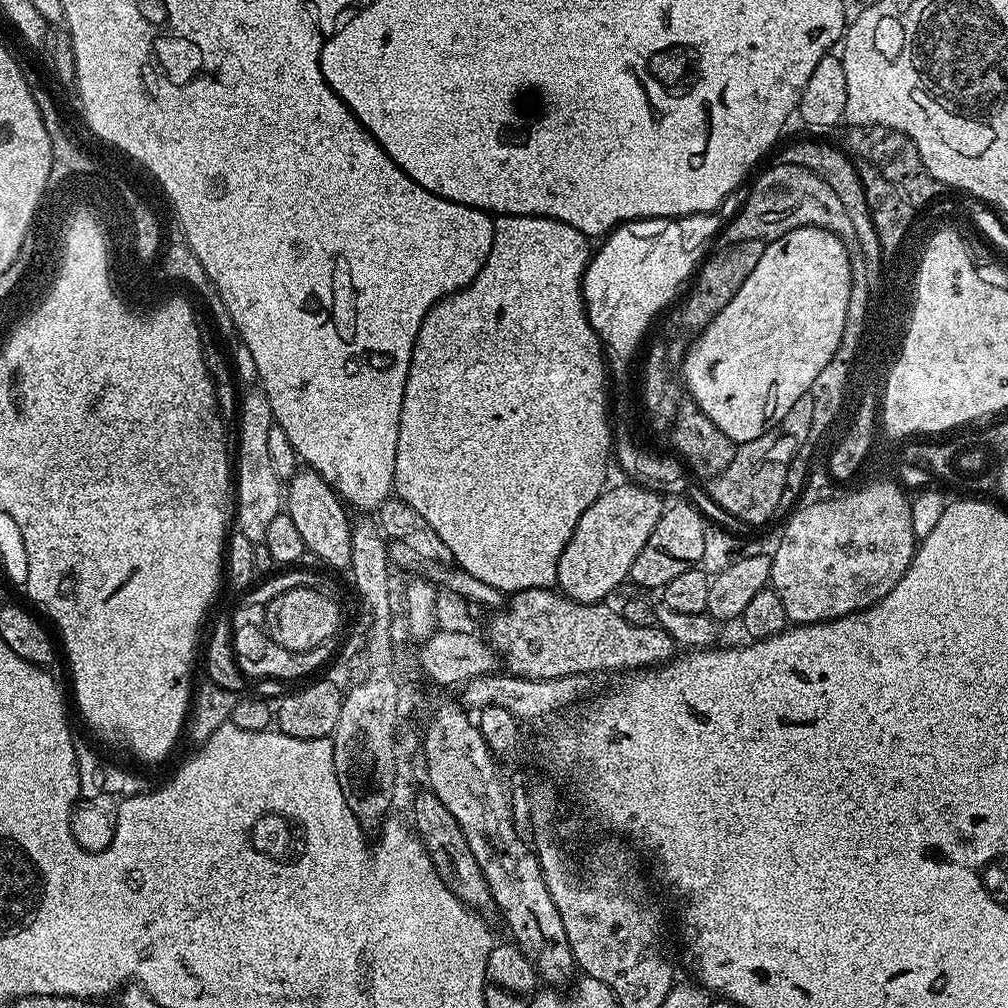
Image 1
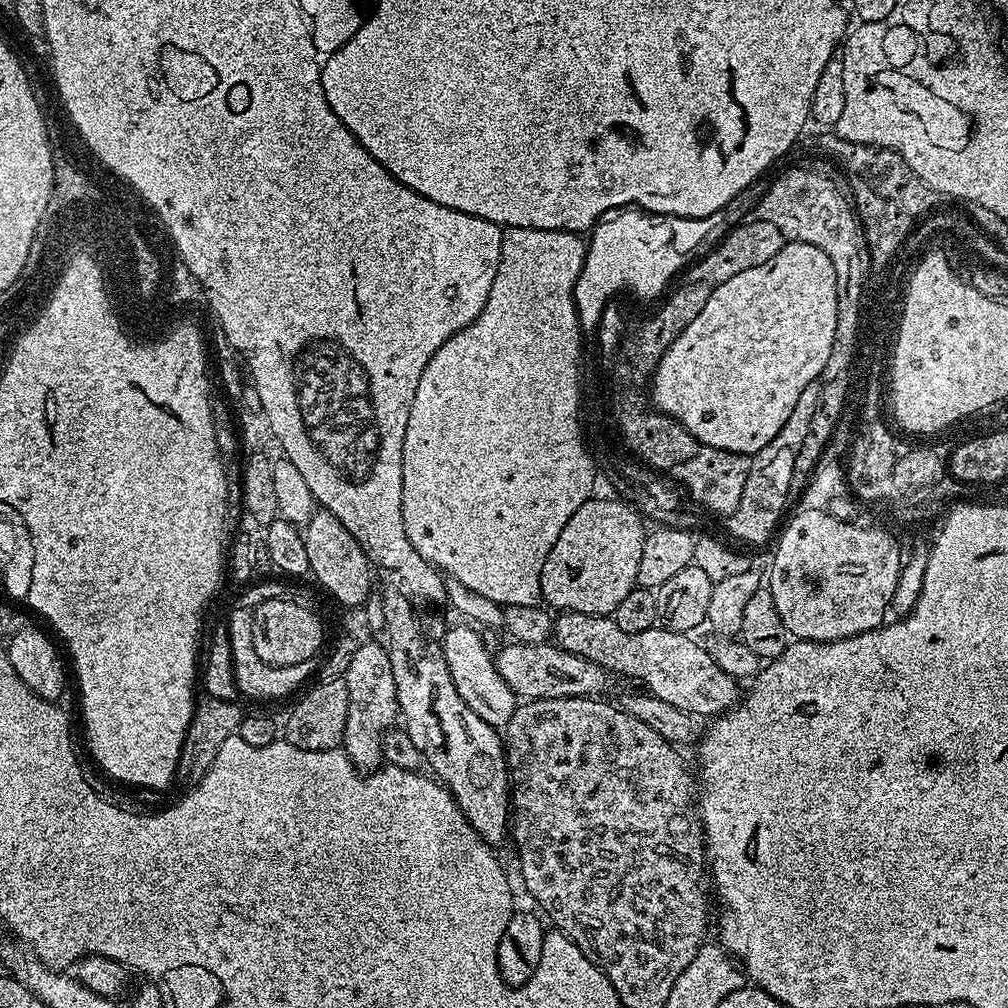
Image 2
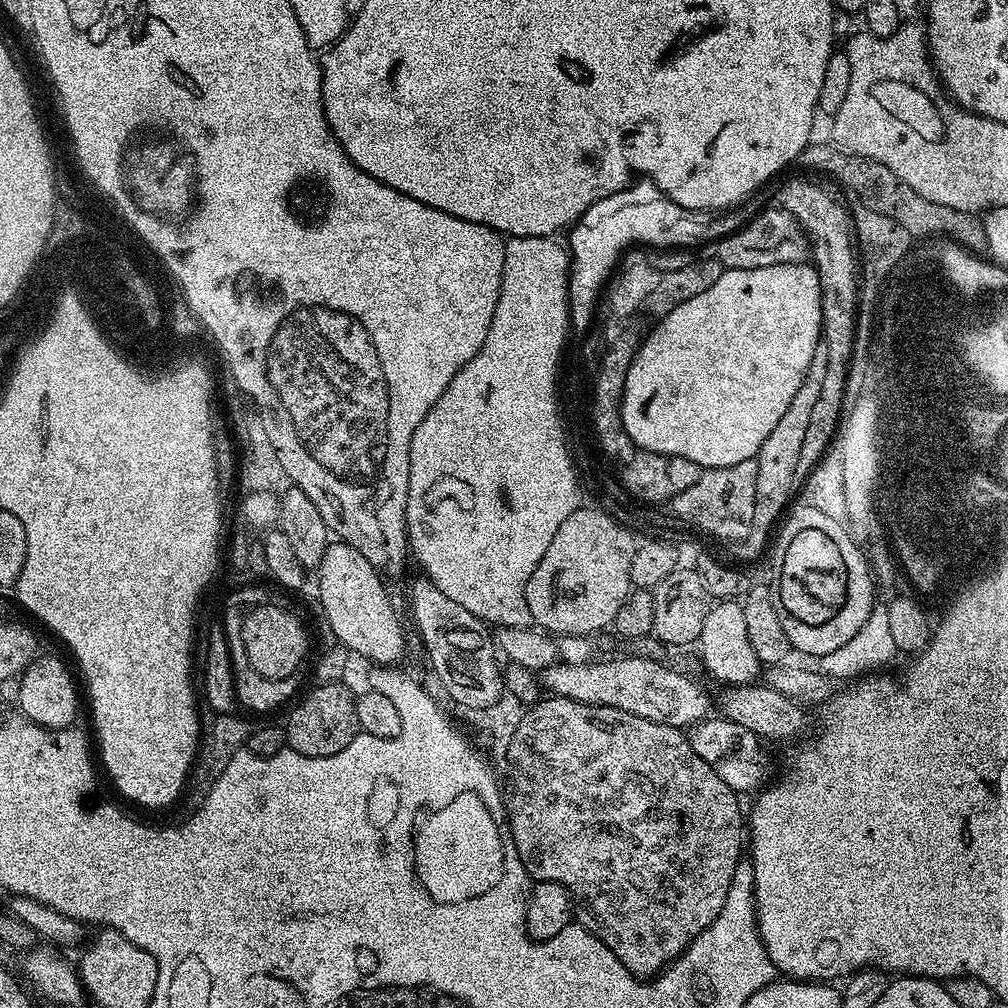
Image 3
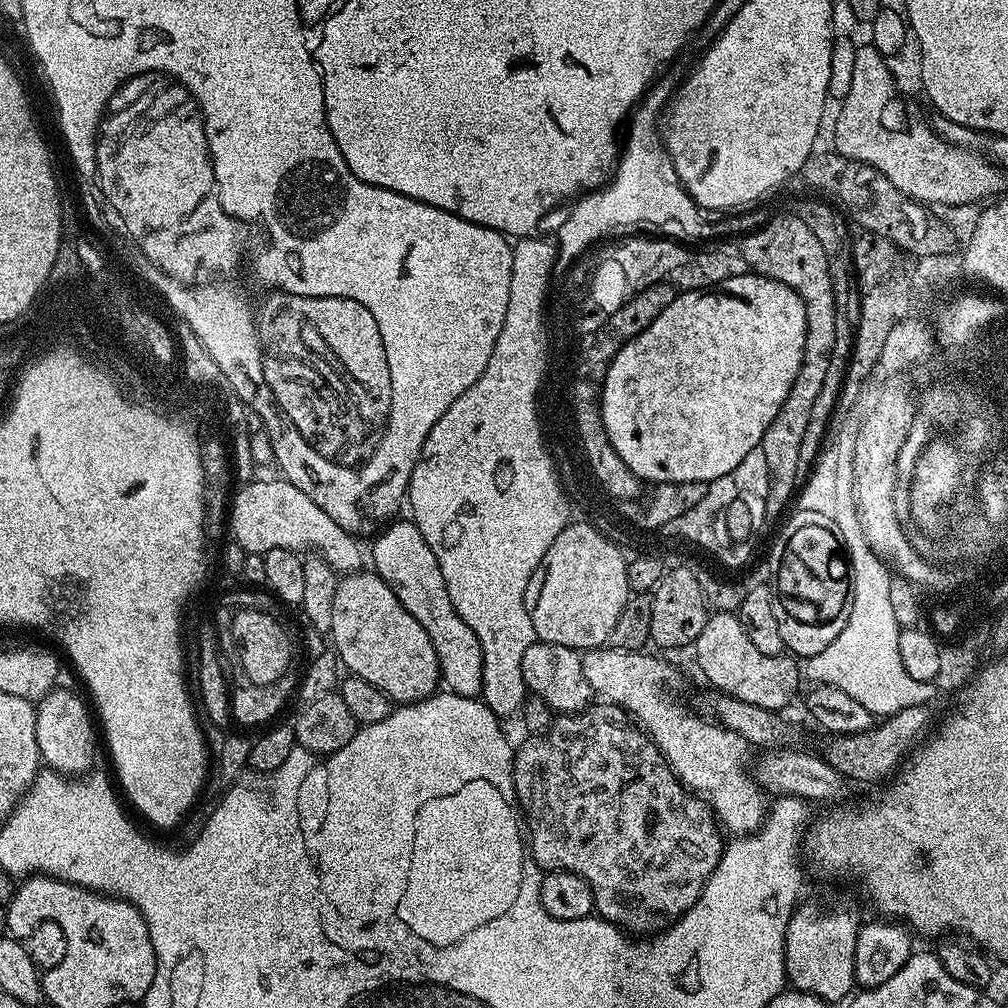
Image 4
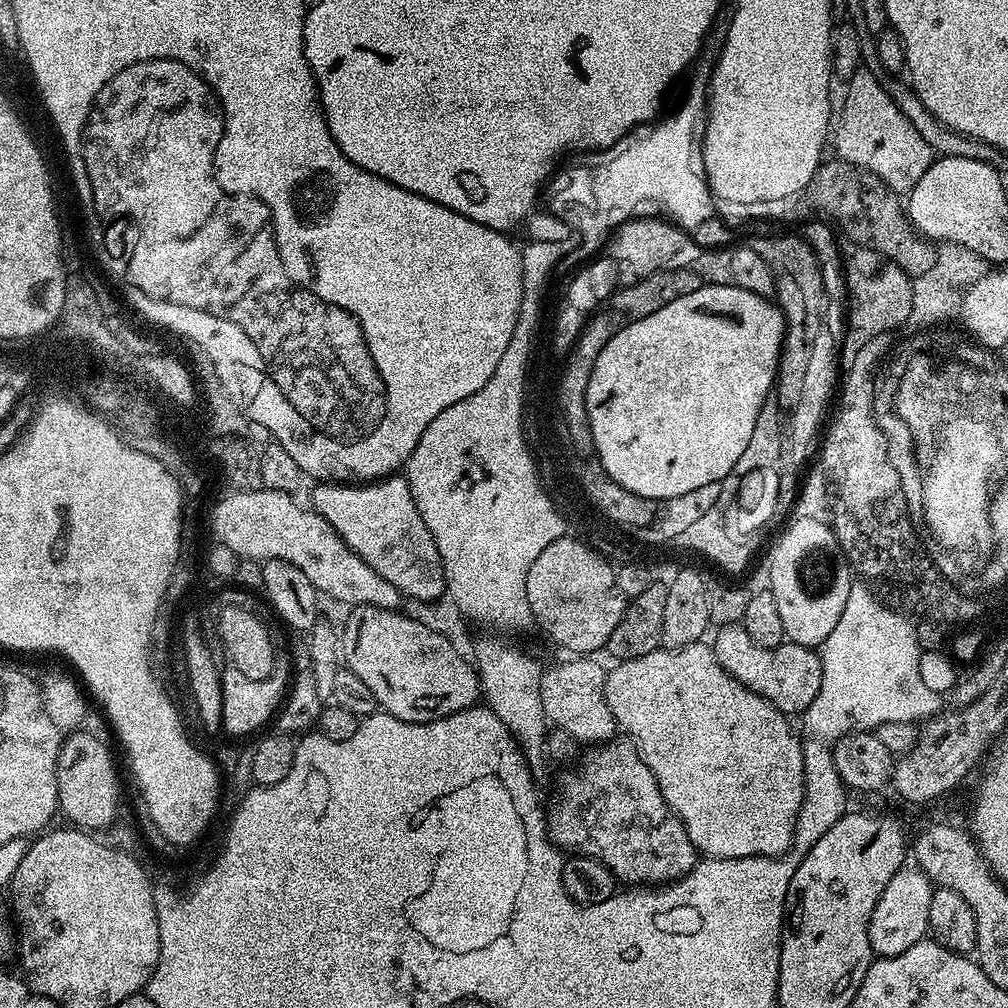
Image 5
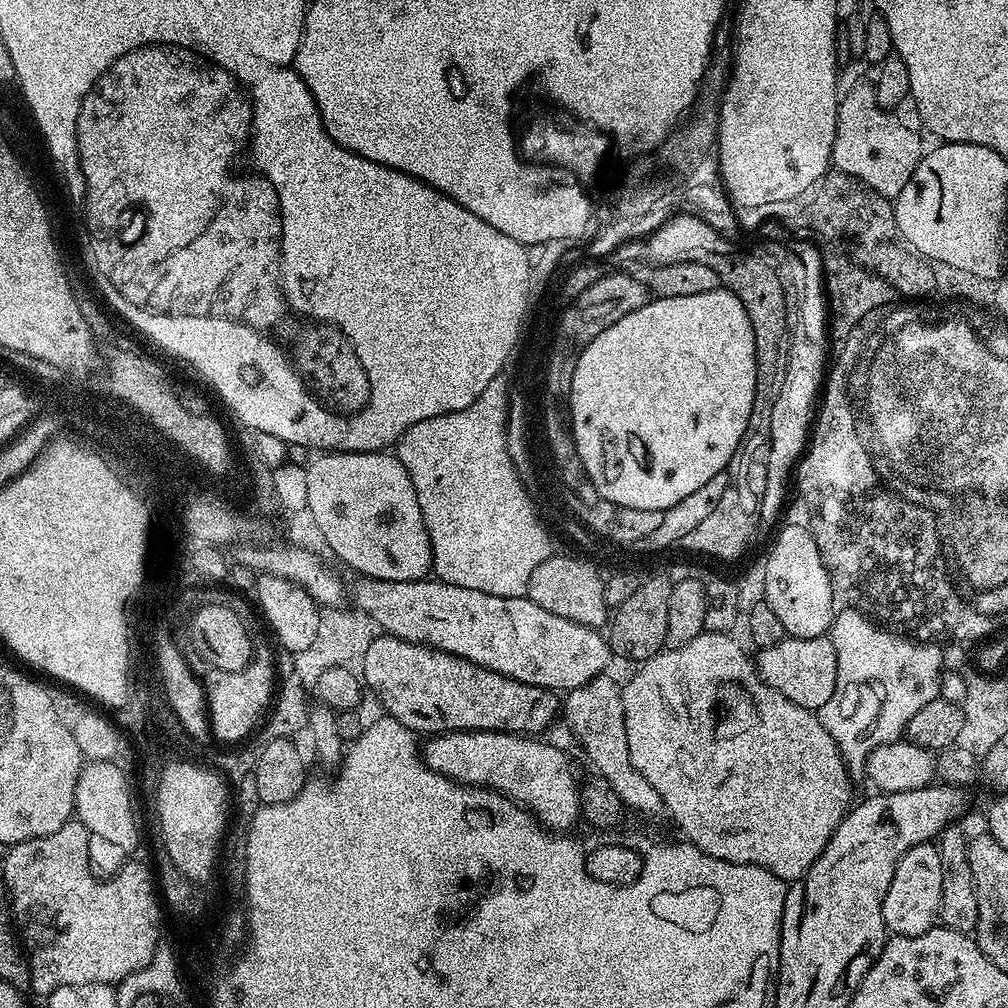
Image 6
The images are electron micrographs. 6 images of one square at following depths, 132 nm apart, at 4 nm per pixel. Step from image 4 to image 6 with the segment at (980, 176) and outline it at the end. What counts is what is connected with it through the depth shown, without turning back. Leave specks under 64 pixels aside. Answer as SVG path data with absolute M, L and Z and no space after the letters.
M871 83L856 84L848 93L839 97L836 105L836 133L832 147L831 167L860 180L879 196L895 198L901 194L906 182L914 174L922 157L916 149L916 132L895 120L887 108L880 108L876 90Z

